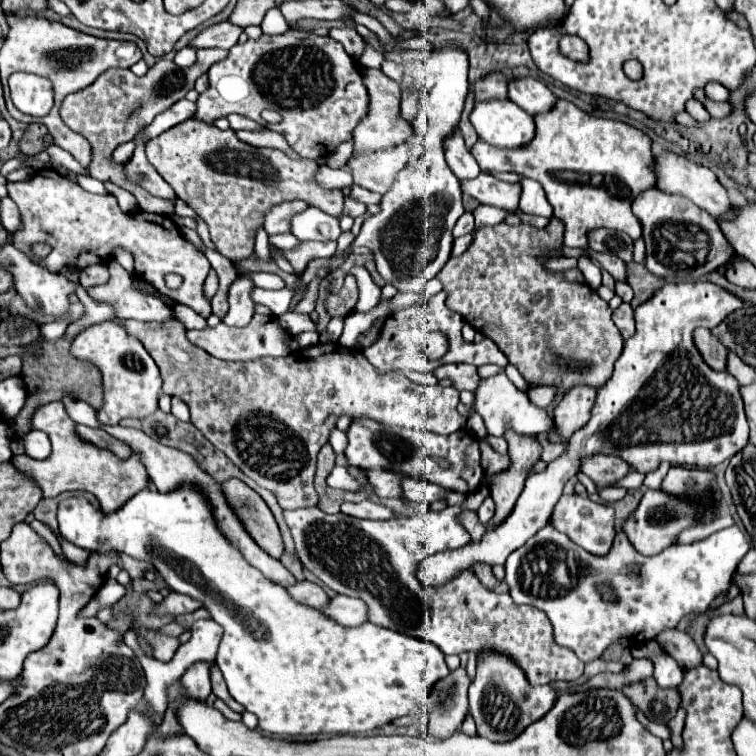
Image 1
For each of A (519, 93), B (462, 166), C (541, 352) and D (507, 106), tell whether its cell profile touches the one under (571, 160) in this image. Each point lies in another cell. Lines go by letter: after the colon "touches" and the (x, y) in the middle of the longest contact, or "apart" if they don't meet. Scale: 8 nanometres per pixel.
A: touches (546, 110)
B: touches (476, 160)
C: touches (564, 228)
D: touches (516, 146)

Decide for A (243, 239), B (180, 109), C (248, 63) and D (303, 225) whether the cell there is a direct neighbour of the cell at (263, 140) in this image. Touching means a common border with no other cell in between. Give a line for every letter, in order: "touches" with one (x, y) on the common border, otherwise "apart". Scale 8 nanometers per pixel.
A: touches (265, 147)
B: apart
C: touches (285, 140)
D: apart

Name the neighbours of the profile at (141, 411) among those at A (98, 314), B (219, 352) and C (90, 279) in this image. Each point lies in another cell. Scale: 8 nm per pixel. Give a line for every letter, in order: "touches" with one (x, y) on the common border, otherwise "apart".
A: touches (91, 325)
B: apart
C: apart

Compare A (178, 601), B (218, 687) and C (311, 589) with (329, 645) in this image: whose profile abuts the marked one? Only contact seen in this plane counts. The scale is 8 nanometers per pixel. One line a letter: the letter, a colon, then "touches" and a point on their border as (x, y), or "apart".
A: touches (189, 596)
B: touches (227, 687)
C: touches (299, 602)

